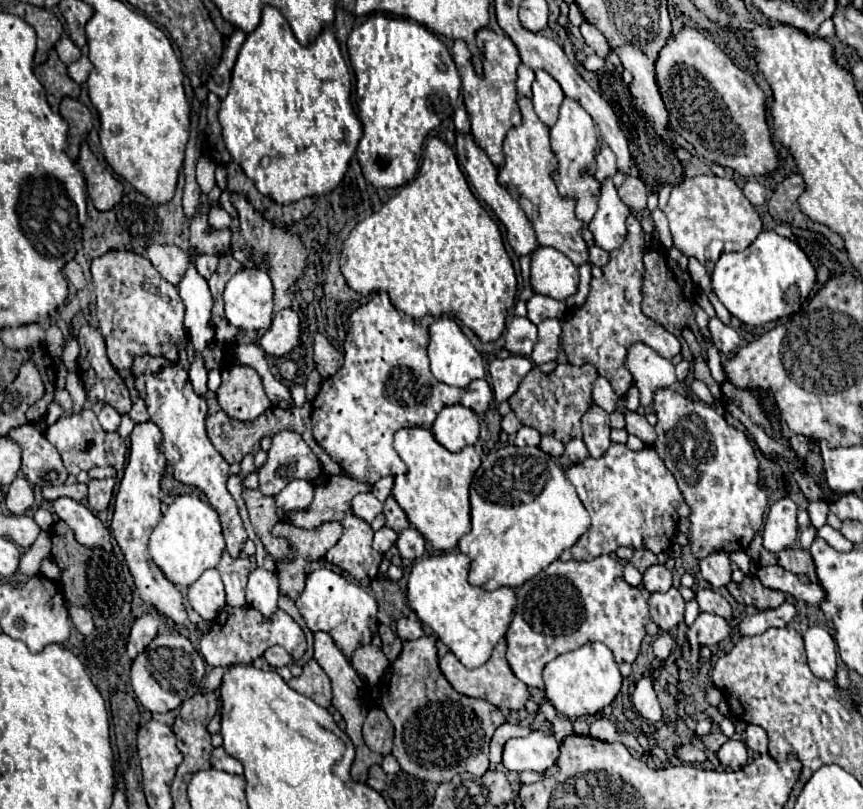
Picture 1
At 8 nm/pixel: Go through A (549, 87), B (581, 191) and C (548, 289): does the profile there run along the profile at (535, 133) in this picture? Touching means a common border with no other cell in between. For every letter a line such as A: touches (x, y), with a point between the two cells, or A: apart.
A: touches (537, 114)
B: touches (555, 182)
C: touches (561, 253)

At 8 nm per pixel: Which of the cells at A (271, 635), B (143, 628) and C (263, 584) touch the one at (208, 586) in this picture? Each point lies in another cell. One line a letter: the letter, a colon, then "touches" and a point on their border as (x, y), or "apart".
A: touches (219, 614)
B: apart
C: apart

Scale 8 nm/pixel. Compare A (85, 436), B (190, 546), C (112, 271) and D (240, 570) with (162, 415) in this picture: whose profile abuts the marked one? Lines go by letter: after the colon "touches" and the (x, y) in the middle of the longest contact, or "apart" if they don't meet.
A: apart
B: touches (218, 518)
C: touches (133, 360)
D: touches (232, 555)

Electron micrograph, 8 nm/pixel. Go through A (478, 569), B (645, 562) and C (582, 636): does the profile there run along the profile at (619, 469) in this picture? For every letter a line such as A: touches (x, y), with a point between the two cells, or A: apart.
A: touches (581, 503)
B: touches (648, 549)
C: touches (593, 558)

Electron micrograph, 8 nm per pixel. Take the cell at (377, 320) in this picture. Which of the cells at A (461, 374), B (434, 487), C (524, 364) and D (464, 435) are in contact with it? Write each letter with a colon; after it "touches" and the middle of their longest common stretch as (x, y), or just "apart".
A: touches (439, 379)
B: touches (397, 451)
C: touches (491, 388)
D: touches (452, 405)

